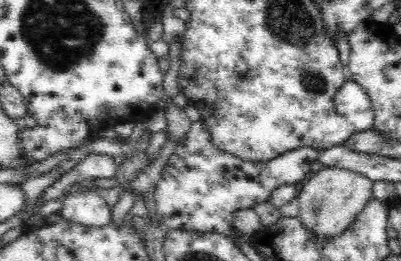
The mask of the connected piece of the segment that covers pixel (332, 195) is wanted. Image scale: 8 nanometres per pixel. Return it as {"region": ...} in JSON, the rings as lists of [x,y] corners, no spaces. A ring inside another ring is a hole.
{"region":[[[324,168],[304,183],[297,196],[302,226],[318,238],[331,240],[348,231],[372,193],[373,181],[362,174],[338,168]]]}

